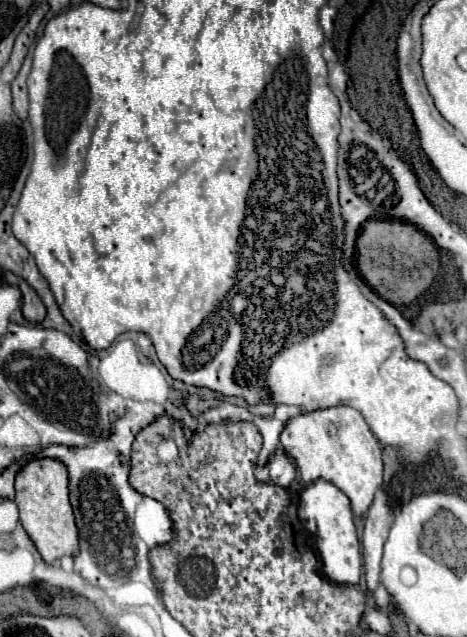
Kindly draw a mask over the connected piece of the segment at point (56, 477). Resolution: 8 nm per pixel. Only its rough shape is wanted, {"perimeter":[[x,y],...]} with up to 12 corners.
{"perimeter":[[52,458],[16,476],[20,522],[46,564],[76,556],[68,470]]}

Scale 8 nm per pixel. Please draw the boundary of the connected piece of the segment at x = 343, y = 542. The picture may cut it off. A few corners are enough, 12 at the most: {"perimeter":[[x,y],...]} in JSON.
{"perimeter":[[318,480],[298,518],[324,574],[356,586],[362,554],[348,496]]}

